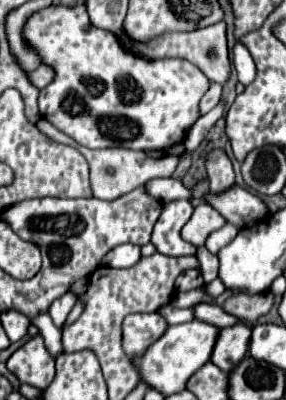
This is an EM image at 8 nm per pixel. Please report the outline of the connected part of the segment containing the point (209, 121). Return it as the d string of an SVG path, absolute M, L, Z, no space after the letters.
M219 100L219 104L217 104L211 112L207 112L203 118L199 118L199 120L191 126L191 130L189 130L187 136L185 136L185 150L187 150L187 152L193 152L193 150L203 142L205 134L209 132L209 128L223 116L223 110L225 110L225 102Z

